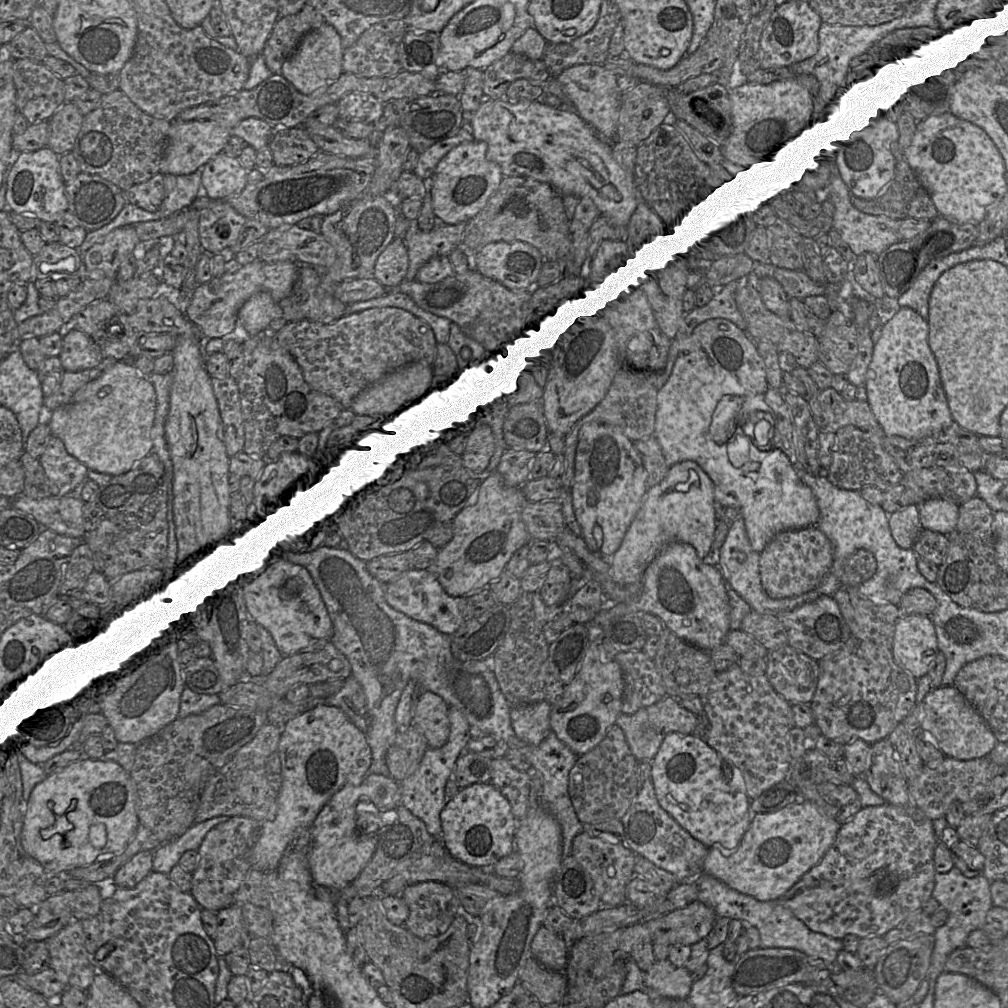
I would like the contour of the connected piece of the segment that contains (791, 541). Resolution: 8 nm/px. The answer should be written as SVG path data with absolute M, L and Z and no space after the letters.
M817 526L781 531L760 553L761 583L772 599L799 596L816 588L830 570L832 563L832 544Z

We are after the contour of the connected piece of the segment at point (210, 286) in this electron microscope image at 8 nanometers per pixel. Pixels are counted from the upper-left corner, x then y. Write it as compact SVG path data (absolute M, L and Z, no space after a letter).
M256 259L242 266L236 273L225 273L219 278L213 278L195 289L187 307L187 317L207 338L243 343L249 335L238 320L240 308L252 295L261 291L268 292L273 300L279 303L291 294L300 266L289 261L267 263Z

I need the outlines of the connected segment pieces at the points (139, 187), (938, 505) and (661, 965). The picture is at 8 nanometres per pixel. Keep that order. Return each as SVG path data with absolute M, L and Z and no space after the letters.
M157 173L150 179L135 184L124 191L125 199L143 210L149 212L157 211L164 198L164 175Z
M931 498L918 504L922 529L949 535L955 528L959 505L940 498Z
M668 958L655 961L645 974L645 985L649 992L667 998L687 999L693 981L686 967L676 967Z

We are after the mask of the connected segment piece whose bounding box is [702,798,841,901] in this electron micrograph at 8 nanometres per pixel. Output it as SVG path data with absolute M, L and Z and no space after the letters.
M803 798L775 812L752 812L751 824L739 846L735 850L708 847L702 872L757 900L776 900L823 858L840 827L839 822Z

